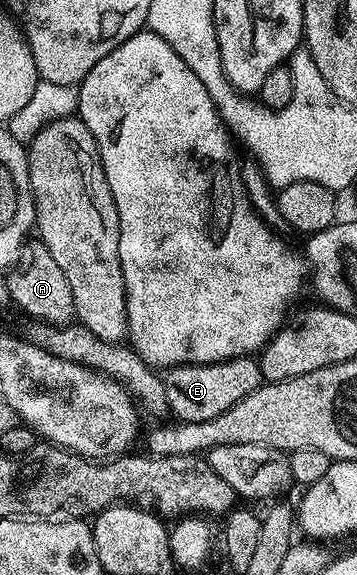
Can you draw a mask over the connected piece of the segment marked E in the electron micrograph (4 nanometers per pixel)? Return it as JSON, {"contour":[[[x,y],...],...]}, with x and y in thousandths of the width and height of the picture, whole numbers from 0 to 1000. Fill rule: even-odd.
{"contour":[[[714,621],[647,623],[630,630],[485,637],[457,652],[473,715],[507,734],[588,732],[667,696],[700,689],[734,668],[728,631]]]}

